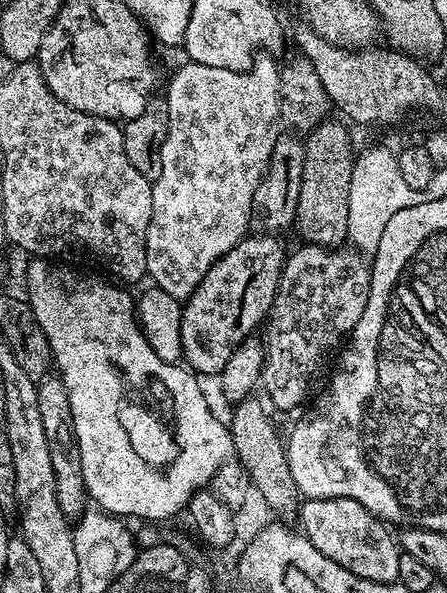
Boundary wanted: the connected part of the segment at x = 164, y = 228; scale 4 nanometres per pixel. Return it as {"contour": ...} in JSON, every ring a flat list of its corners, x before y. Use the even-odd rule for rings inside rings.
{"contour":[[257,56,253,60,252,68,236,73,233,69,219,69,218,67,206,67,205,65,193,65,184,63,184,66,177,71,172,77,172,82,168,85,168,114,170,123,166,131,166,139,162,143,162,175,152,182,152,218,150,227,146,235,146,267,148,268,147,276,152,277,151,284,155,288,166,291,166,295,174,295,181,299,186,299,202,283,202,279,210,267,222,255,231,251,239,241,243,241,250,229,252,220,252,204,254,203,254,191,258,187,260,180,264,178,266,167,270,163,270,155,274,151,274,143,278,136,278,128,281,124,279,111,279,79,280,70,277,63,271,61,268,57]]}

